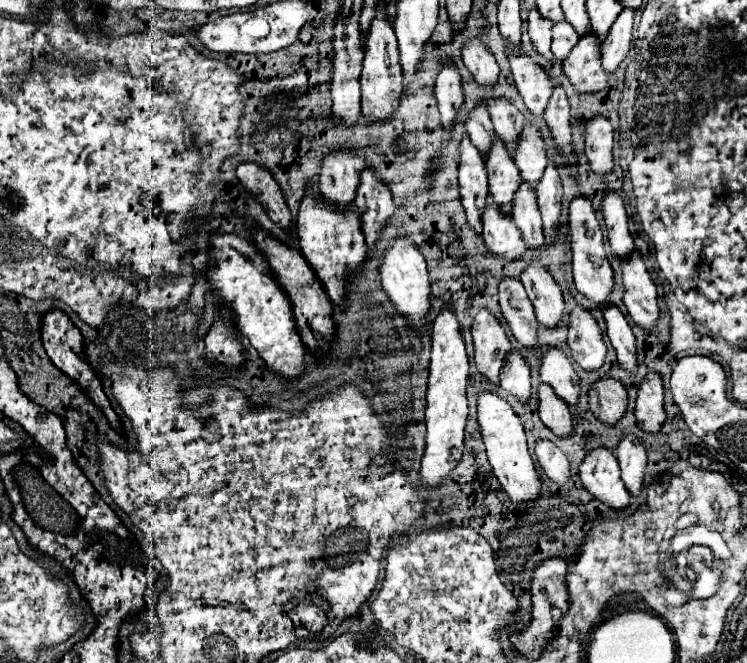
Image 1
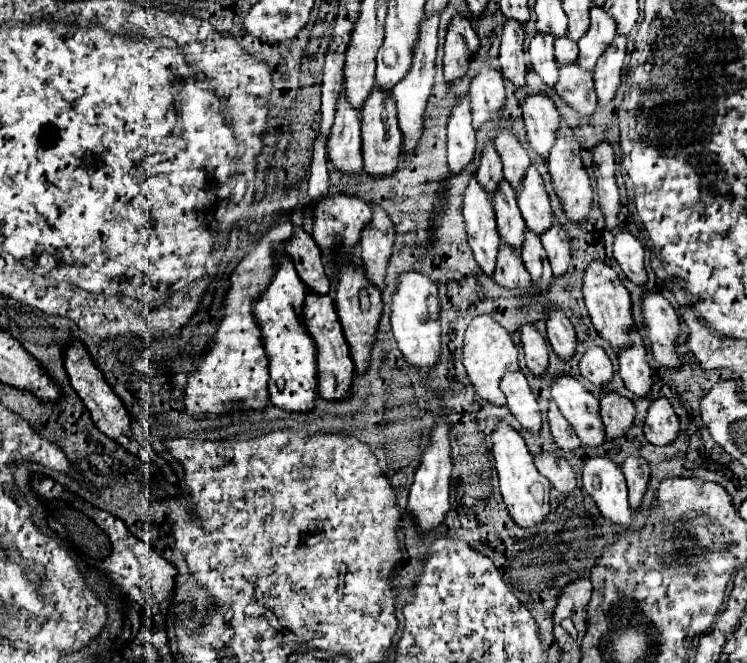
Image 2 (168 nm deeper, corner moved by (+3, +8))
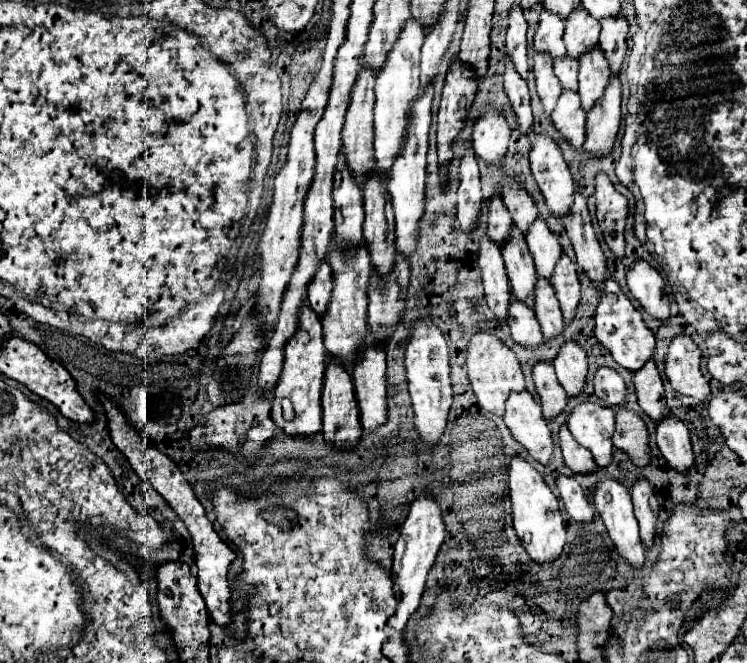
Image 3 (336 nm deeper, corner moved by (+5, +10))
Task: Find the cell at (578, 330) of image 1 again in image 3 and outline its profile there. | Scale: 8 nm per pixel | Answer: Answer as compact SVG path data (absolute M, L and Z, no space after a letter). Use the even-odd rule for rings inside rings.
M599 368L593 380L593 388L595 394L607 402L609 406L621 406L625 404L625 396L627 396L627 384L625 380L611 368Z

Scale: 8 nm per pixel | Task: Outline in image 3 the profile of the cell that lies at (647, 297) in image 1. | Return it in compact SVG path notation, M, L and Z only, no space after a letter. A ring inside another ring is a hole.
M679 334L673 338L669 346L665 374L677 392L691 396L699 402L705 402L707 396L711 394L711 388L701 372L701 358L703 352L691 340L691 336Z

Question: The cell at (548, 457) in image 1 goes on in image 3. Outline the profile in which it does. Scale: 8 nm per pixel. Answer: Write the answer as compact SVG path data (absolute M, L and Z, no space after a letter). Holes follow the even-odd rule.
M559 476L557 478L557 488L561 492L561 498L565 502L565 510L567 514L579 522L579 524L585 524L585 522L593 522L595 518L595 510L591 508L583 488L577 484L577 480L573 478L567 478L567 476Z

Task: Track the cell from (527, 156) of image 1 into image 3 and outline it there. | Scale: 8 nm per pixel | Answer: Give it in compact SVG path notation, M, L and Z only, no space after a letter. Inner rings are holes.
M537 218L531 224L531 228L527 232L527 246L529 246L529 252L537 266L537 274L549 280L557 260L561 258L561 246L559 246L555 234L547 228L543 218Z

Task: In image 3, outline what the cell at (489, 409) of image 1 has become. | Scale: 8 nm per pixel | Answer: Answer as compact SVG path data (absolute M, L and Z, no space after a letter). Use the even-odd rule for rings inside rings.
M513 456L509 464L509 498L513 502L513 528L529 558L537 564L557 560L567 540L565 522L561 518L557 498L545 484L541 474L531 468L531 464L527 464L521 456Z

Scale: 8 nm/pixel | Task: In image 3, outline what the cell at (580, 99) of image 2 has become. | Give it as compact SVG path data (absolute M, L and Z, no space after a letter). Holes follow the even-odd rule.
M563 90L551 118L563 140L567 140L573 148L583 146L583 142L585 142L585 110L581 108L577 92Z

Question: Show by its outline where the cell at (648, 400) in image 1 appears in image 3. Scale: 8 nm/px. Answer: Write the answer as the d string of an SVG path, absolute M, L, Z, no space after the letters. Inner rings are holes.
M669 416L657 424L657 446L671 468L687 472L691 466L695 466L691 436L679 418Z

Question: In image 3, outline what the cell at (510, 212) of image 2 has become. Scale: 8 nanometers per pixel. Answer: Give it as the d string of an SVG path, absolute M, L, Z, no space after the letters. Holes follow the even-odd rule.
M513 226L511 240L501 248L501 254L503 254L507 276L511 282L511 292L515 294L515 298L523 300L523 304L533 308L537 274L535 274L533 258L527 250L525 236L519 232L517 226Z

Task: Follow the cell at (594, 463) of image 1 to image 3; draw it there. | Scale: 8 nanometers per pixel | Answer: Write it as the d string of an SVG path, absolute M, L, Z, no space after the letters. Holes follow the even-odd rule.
M603 480L595 490L595 506L621 558L633 568L641 568L645 562L645 548L639 540L639 526L629 490L615 480Z

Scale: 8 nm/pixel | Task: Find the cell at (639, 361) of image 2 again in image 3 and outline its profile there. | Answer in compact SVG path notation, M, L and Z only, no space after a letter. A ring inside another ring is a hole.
M647 362L643 370L637 370L633 374L635 380L635 392L639 398L639 406L643 408L643 412L657 424L663 418L667 418L669 406L665 404L665 390L663 390L663 380L659 376L659 370L655 366L655 362Z

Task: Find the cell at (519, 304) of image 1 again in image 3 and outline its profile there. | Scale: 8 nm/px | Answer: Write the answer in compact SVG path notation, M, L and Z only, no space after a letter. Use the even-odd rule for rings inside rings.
M539 362L533 368L533 380L537 386L537 392L541 396L541 408L543 408L543 416L547 422L551 422L553 418L557 418L559 414L565 412L567 408L567 392L563 390L563 386L559 384L555 370L549 362Z

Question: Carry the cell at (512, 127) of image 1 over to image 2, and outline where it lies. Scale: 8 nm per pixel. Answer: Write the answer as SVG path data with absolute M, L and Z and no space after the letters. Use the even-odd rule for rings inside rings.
M499 128L495 136L495 150L499 152L503 160L503 176L507 182L511 182L513 188L519 186L527 166L531 164L531 158L517 138L517 134L511 128Z

